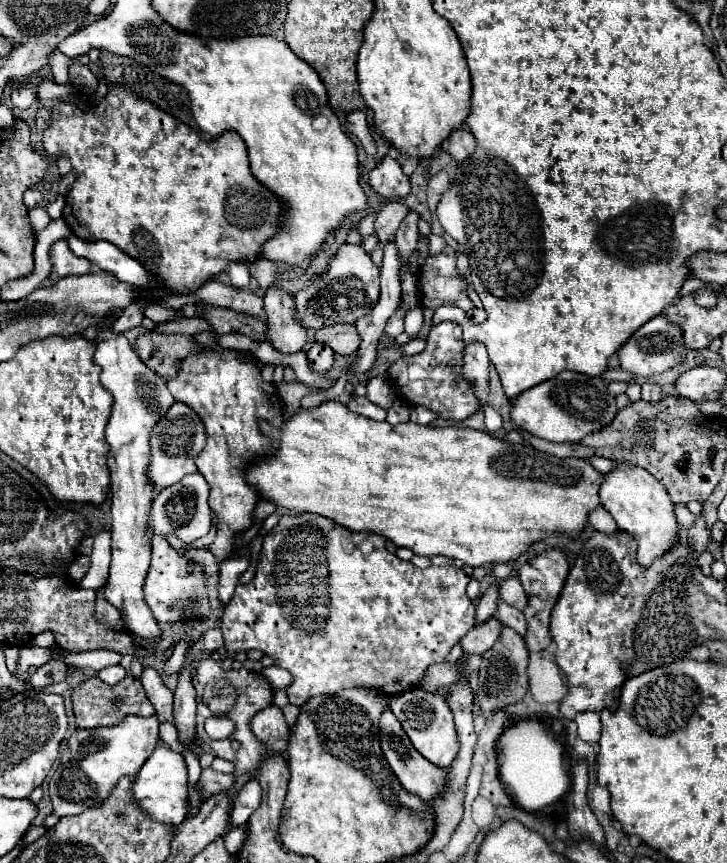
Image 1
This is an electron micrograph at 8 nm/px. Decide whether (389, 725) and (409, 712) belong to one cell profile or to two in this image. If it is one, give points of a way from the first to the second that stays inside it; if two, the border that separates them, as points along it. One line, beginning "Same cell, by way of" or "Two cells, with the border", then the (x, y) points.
Two cells, with the border (388, 706), (391, 707), (393, 714), (399, 719), (415, 750), (431, 764), (447, 769)

